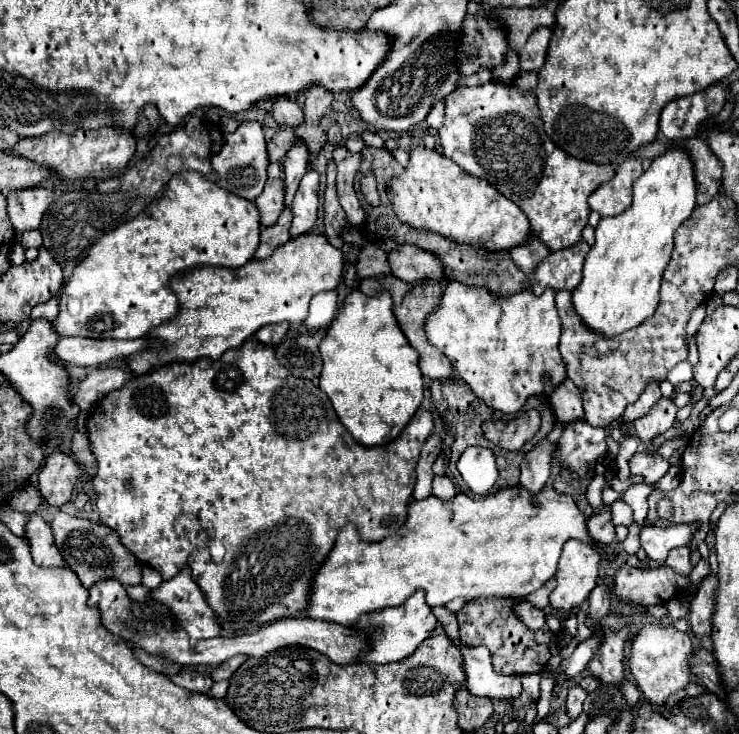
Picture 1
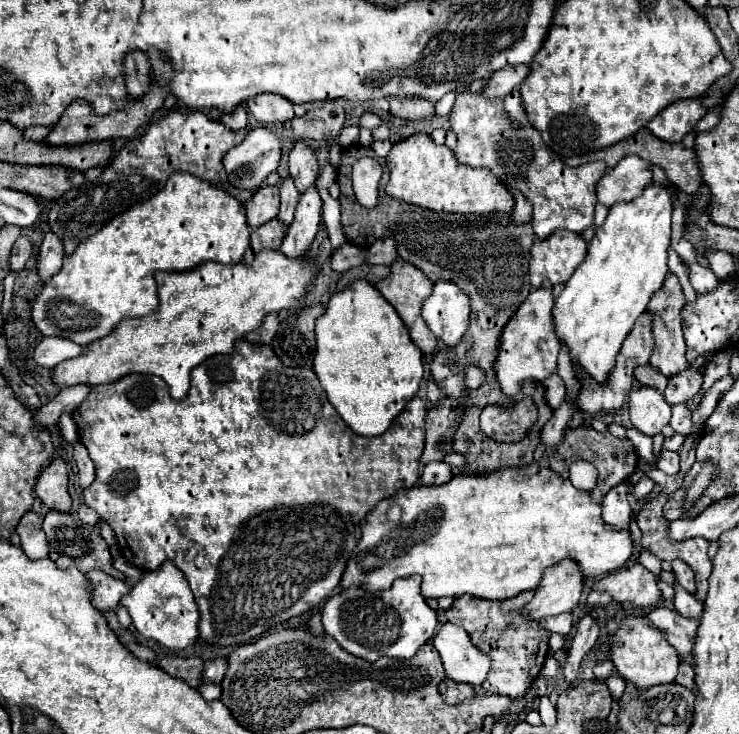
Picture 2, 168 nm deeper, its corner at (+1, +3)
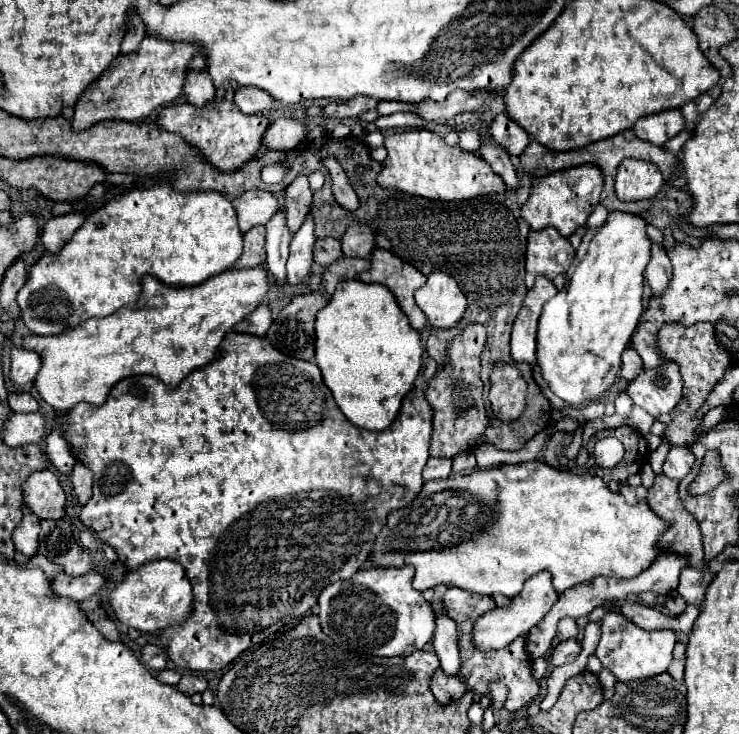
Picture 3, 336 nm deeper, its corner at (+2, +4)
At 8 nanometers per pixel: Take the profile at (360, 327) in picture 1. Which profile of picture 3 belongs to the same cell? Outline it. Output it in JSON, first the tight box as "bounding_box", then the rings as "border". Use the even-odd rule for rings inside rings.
{"bounding_box":[315,279,423,431],"border":[[[353,279],[353,281],[345,281],[345,283],[339,283],[331,301],[317,313],[317,319],[315,319],[315,363],[321,367],[321,373],[323,373],[323,379],[325,379],[325,385],[331,389],[333,393],[333,399],[337,403],[337,407],[341,409],[343,415],[347,415],[347,419],[361,427],[361,429],[369,429],[369,431],[383,431],[391,425],[391,421],[397,417],[399,413],[399,405],[401,405],[401,399],[413,389],[413,381],[417,379],[419,375],[419,369],[422,368],[422,355],[423,344],[419,341],[419,333],[409,325],[405,313],[399,309],[395,297],[391,295],[391,291],[383,285],[377,285],[377,283],[363,283],[359,279]]]}

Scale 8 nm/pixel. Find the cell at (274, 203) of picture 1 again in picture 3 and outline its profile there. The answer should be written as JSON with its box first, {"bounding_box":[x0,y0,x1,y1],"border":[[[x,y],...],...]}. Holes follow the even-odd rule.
{"bounding_box":[233,191,279,233],"border":[[[245,191],[241,197],[233,199],[233,207],[237,211],[239,229],[245,233],[251,227],[265,225],[279,209],[277,199],[269,191]]]}

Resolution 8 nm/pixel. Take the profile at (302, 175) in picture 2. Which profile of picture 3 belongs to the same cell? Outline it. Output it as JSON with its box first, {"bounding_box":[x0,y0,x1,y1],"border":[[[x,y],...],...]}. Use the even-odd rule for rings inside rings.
{"bounding_box":[285,175,311,233],"border":[[[297,175],[293,179],[293,183],[285,189],[285,213],[287,213],[287,225],[291,229],[291,233],[295,233],[299,229],[299,225],[303,223],[305,215],[311,209],[311,189],[309,189],[309,181],[307,175]]]}

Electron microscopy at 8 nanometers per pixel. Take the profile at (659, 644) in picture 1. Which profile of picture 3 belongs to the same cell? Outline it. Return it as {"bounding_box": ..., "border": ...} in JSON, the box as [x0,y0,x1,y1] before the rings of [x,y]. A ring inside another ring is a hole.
{"bounding_box":[595,613,677,683],"border":[[[607,613],[601,619],[601,641],[595,655],[603,663],[603,667],[609,669],[619,681],[629,683],[635,679],[647,679],[665,673],[669,663],[673,661],[671,653],[675,643],[677,637],[673,631],[645,631],[633,621],[625,619],[625,615],[621,613]]]}

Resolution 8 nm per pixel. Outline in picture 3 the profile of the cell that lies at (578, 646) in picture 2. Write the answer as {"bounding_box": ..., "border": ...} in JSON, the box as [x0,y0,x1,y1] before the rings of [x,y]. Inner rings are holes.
{"bounding_box":[549,639,581,667],"border":[[[567,639],[567,641],[561,641],[549,655],[549,661],[559,667],[559,665],[565,665],[565,663],[573,663],[575,657],[581,653],[581,643],[577,639]]]}

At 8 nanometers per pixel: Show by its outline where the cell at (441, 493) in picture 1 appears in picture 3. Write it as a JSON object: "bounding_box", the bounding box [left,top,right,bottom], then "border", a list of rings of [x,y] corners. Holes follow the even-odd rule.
{"bounding_box":[423,457,451,479],"border":[[[431,457],[423,469],[423,479],[447,479],[451,475],[451,459]]]}

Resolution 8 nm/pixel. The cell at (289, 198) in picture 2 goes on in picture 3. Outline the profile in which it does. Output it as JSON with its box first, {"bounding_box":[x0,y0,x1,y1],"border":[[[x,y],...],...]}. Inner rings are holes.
{"bounding_box":[265,211,293,285],"border":[[[277,211],[267,227],[267,261],[265,265],[269,267],[269,273],[277,281],[277,285],[285,283],[285,261],[289,255],[289,241],[293,235],[289,235],[289,227],[285,227],[285,211]]]}

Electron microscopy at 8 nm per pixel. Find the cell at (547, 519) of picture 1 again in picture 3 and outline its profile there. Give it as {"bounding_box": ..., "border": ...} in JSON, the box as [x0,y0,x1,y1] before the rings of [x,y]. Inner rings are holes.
{"bounding_box":[367,459,669,597],"border":[[[537,459],[473,471],[469,475],[453,475],[441,481],[425,481],[419,495],[407,507],[387,515],[387,523],[377,535],[367,563],[379,569],[413,565],[413,587],[417,591],[435,589],[443,583],[471,593],[501,593],[513,597],[529,577],[539,571],[549,571],[555,589],[563,593],[565,589],[587,583],[597,575],[639,575],[661,553],[657,539],[667,525],[669,523],[659,519],[645,501],[635,507],[627,505],[623,495],[611,493],[601,477],[557,471]]]}

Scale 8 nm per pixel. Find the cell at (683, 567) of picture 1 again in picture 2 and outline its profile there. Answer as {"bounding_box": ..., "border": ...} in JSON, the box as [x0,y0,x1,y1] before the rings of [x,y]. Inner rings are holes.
{"bounding_box":[672,560,696,594],"border":[[[674,560],[672,562],[672,570],[674,570],[674,576],[676,576],[676,582],[690,594],[696,594],[696,582],[694,582],[694,572],[692,568],[682,562],[682,560]]]}

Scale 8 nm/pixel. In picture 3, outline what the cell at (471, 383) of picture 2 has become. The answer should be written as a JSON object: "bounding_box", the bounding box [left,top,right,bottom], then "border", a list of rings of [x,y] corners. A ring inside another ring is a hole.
{"bounding_box":[425,325,489,457],"border":[[[469,325],[463,333],[459,333],[449,347],[447,363],[439,369],[435,379],[429,383],[425,391],[425,399],[433,407],[433,433],[429,453],[431,457],[453,457],[461,451],[471,451],[485,427],[489,425],[485,417],[485,407],[481,401],[483,383],[481,383],[481,351],[485,345],[485,327]]]}

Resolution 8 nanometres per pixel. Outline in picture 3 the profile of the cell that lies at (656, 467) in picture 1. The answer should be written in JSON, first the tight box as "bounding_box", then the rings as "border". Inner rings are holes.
{"bounding_box":[663,445,695,481],"border":[[[675,445],[675,447],[671,447],[671,451],[669,451],[669,455],[667,455],[665,463],[663,463],[663,473],[667,477],[679,481],[689,473],[693,461],[695,461],[695,457],[693,457],[689,447],[677,447]]]}

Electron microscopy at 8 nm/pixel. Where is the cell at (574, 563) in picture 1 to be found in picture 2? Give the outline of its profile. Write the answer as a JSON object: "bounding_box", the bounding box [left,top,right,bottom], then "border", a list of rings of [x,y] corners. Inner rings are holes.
{"bounding_box":[522,560,584,622],"border":[[[572,560],[558,562],[542,574],[542,582],[534,590],[534,598],[522,608],[526,620],[540,622],[542,618],[572,612],[582,596],[584,578]]]}

